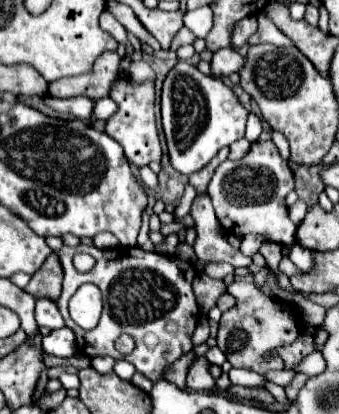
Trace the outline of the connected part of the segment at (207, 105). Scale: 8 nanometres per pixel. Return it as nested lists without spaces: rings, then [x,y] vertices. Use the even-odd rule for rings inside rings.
[[[179,60],[163,82],[161,114],[171,164],[175,170],[187,176],[205,166],[219,148],[231,146],[235,140],[243,138],[249,116],[233,90],[221,78],[201,74],[193,64],[185,60]]]

